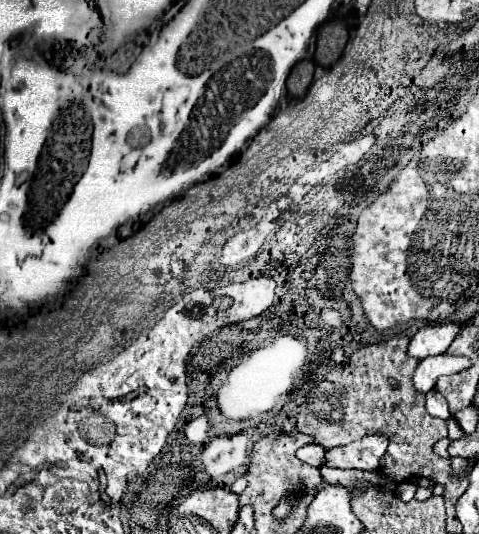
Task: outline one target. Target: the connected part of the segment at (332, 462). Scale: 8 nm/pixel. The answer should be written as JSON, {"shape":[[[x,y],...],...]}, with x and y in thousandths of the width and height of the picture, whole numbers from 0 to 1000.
{"shape":[[[789,813],[766,816],[724,835],[704,835],[683,843],[674,873],[787,880],[804,843],[808,843],[808,820]]]}

